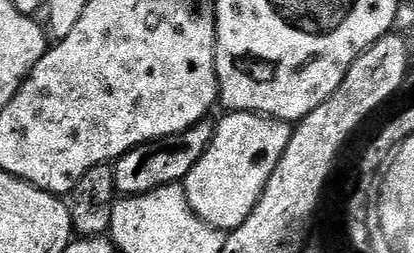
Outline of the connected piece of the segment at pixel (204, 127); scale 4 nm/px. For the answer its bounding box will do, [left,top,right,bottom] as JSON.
[111,119,214,197]

